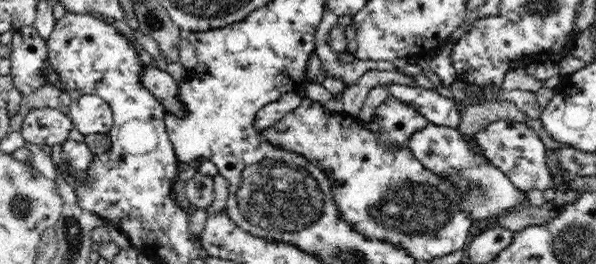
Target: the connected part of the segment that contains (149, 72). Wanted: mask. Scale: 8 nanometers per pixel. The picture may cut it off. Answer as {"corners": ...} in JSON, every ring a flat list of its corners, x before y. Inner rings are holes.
{"corners":[[142,65,139,70,139,82,164,104,166,111,170,109,176,115,183,115,183,108,175,98,177,83,167,71]]}

